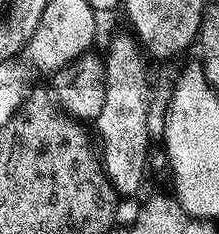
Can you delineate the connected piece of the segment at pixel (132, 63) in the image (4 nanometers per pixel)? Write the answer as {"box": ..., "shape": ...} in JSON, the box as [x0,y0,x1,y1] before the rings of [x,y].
{"box":[93,34,153,196],"shape":[[[128,34],[113,36],[111,44],[105,50],[105,105],[101,105],[101,113],[93,121],[101,144],[104,170],[120,196],[138,193],[139,186],[143,183],[143,174],[147,171],[147,142],[151,139],[153,87],[151,91],[151,83],[147,80],[148,60],[138,38],[134,34]]]}

